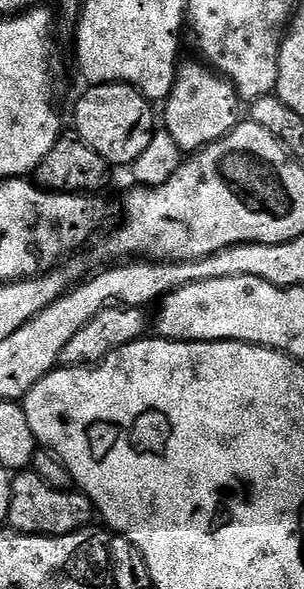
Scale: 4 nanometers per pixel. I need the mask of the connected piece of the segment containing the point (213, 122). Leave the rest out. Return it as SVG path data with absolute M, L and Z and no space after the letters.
M183 60L179 64L174 86L164 102L166 110L160 113L161 124L162 121L166 124L163 125L164 131L172 135L172 140L176 142L176 147L180 147L183 155L198 153L204 147L216 143L216 139L224 139L228 131L238 126L238 108L244 105L229 77L195 61Z

